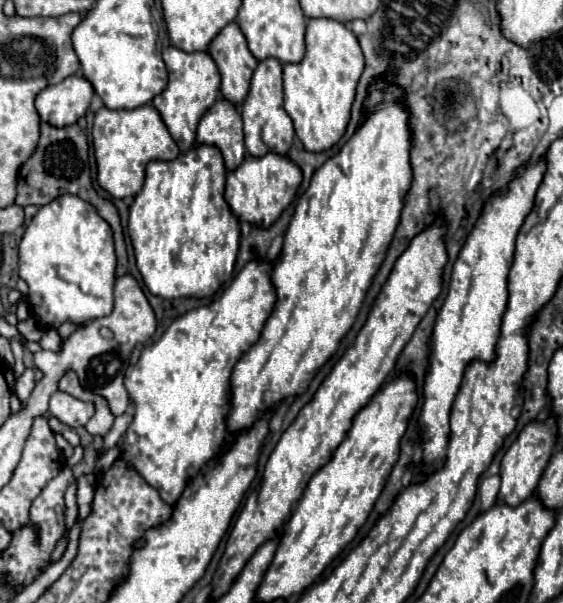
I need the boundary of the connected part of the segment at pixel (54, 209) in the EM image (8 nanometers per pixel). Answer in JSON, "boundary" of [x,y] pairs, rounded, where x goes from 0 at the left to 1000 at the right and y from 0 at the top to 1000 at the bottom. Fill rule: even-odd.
{"boundary":[[[107,323],[99,333],[67,347],[53,373],[43,383],[43,393],[32,406],[34,459],[39,459],[53,479],[50,502],[78,542],[103,542],[110,532],[153,536],[174,526],[188,526],[202,509],[202,396],[195,373],[174,357],[171,343],[135,323]]]}

